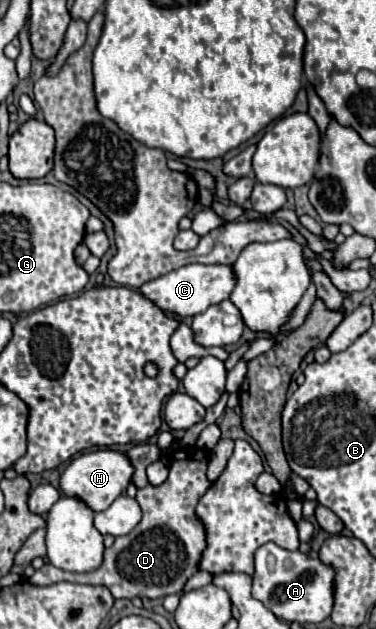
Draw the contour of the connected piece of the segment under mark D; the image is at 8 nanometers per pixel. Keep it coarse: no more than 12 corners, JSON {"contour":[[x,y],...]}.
{"contour":[[181,448],[143,520],[85,574],[49,562],[31,584],[107,586],[113,598],[181,594],[207,532],[195,514],[209,452]]}

